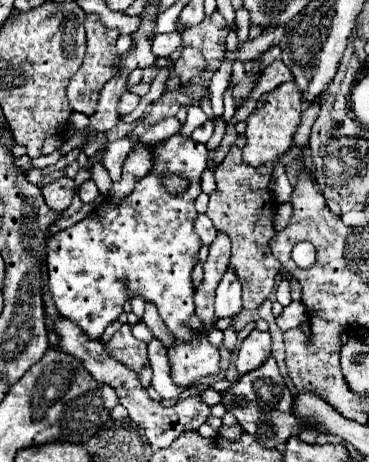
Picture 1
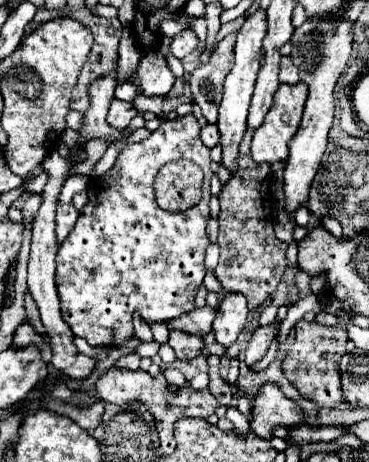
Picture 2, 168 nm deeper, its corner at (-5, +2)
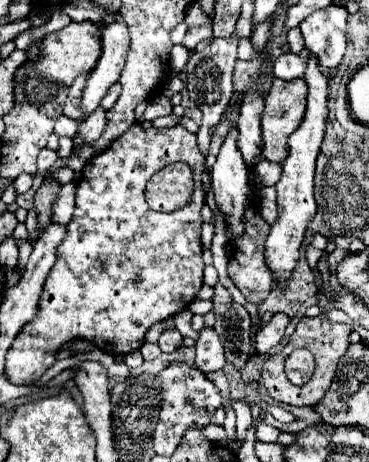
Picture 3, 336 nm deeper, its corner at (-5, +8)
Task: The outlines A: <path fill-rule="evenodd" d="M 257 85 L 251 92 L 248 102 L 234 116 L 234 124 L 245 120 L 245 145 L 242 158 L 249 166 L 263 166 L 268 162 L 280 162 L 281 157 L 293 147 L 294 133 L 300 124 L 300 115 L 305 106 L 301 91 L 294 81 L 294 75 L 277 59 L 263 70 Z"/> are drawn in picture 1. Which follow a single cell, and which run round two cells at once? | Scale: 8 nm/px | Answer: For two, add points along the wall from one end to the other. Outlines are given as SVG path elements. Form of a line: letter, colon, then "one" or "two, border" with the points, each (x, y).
A: two, border (292, 81), (280, 83), (268, 91), (256, 103), (245, 121)

